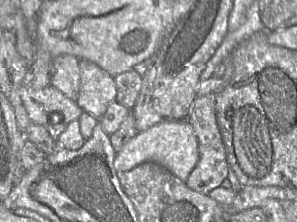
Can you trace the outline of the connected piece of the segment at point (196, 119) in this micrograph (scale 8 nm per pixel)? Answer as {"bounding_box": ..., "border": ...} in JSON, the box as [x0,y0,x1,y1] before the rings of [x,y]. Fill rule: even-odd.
{"bounding_box":[185,94,229,194],"border":[[[215,94],[197,95],[187,116],[187,120],[192,125],[198,140],[199,159],[185,180],[185,184],[201,194],[208,194],[212,189],[221,186],[229,173],[226,151],[216,121],[215,99]]]}

